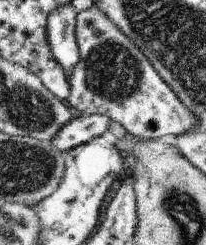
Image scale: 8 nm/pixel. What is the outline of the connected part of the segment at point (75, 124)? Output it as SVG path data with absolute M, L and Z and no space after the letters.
M77 113L71 123L61 129L61 133L53 139L53 143L57 149L66 153L71 152L72 149L95 140L96 137L108 135L111 120L112 117L109 115L80 115Z

